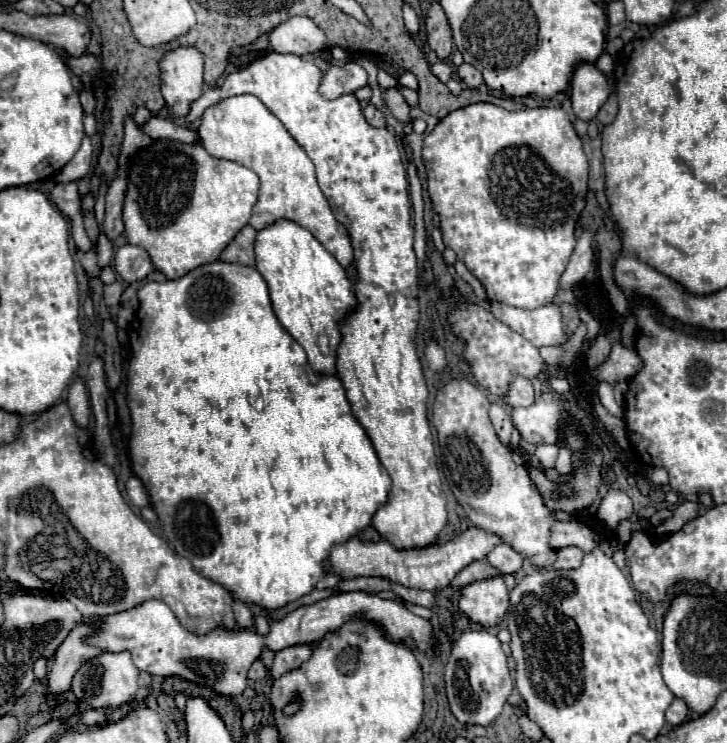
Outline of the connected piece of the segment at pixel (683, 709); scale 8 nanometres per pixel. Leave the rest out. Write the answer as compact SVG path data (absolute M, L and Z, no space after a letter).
M675 699L675 701L669 705L669 709L667 709L667 723L671 723L671 725L679 725L679 723L685 721L687 713L689 713L689 709L687 709L685 701Z

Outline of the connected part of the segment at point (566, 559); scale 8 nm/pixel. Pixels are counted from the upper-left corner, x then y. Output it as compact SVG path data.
M565 547L557 551L557 561L555 561L555 569L575 569L581 565L583 559L583 551L577 547Z

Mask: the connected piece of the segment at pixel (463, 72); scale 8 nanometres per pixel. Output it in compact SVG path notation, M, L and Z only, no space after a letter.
M469 63L459 65L459 67L457 67L457 75L459 75L461 81L463 81L465 85L469 85L469 87L479 87L479 85L483 83L483 77L481 77L479 69L475 69L475 67L469 65Z

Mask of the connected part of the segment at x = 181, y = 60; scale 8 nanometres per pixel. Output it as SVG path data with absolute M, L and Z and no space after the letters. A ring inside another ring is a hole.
M193 47L165 53L161 61L161 93L171 119L185 117L191 103L201 97L203 57Z

